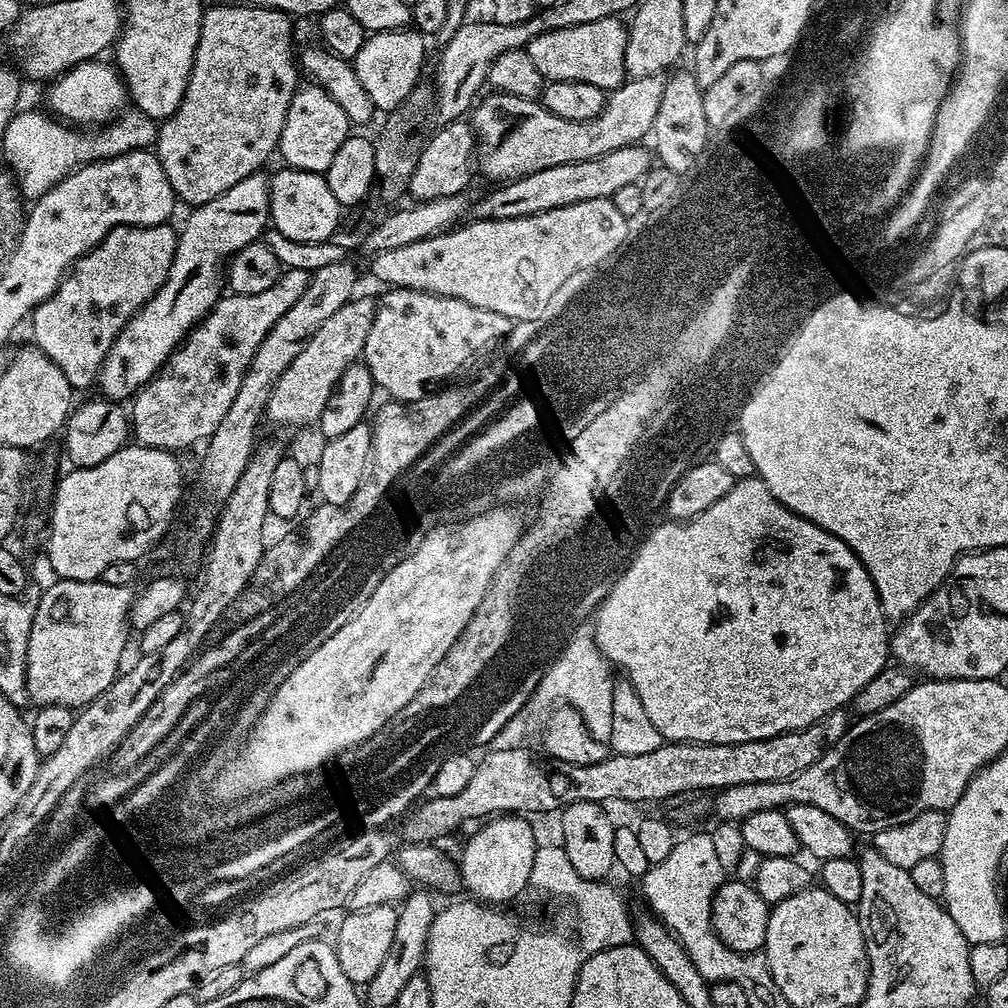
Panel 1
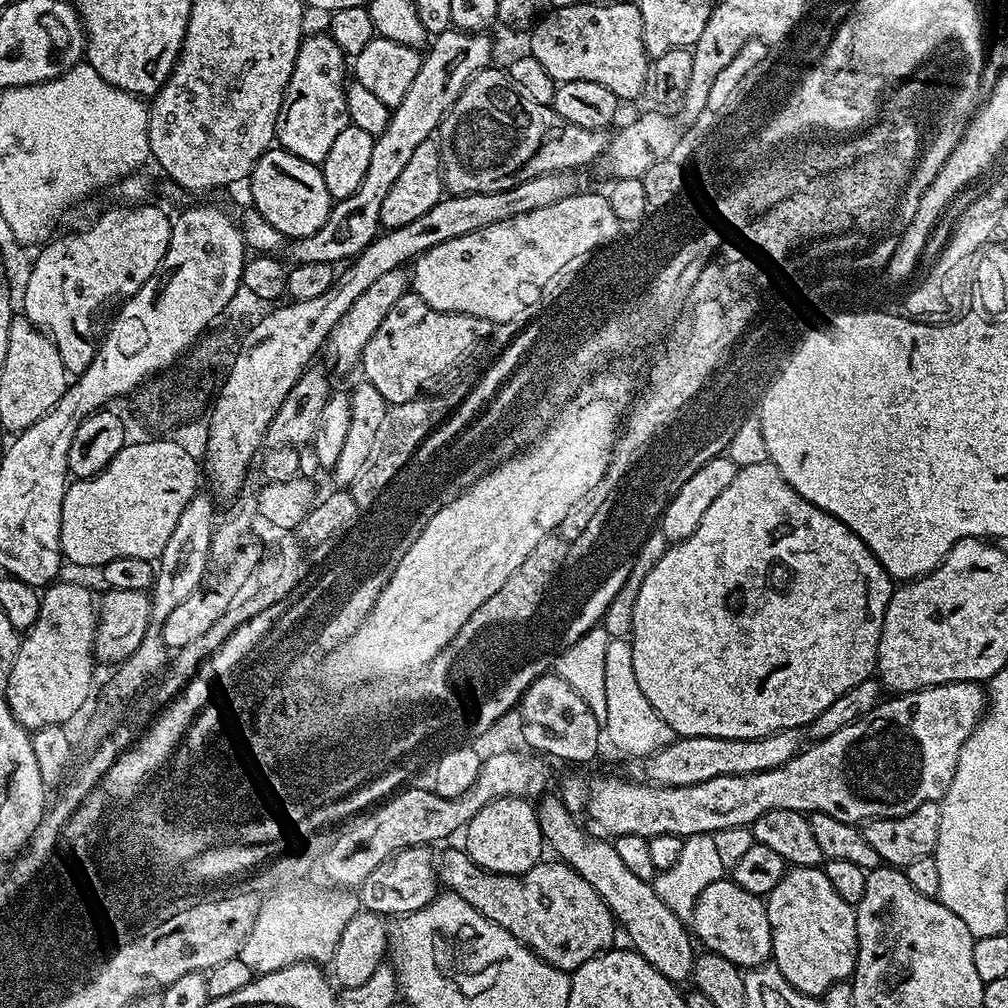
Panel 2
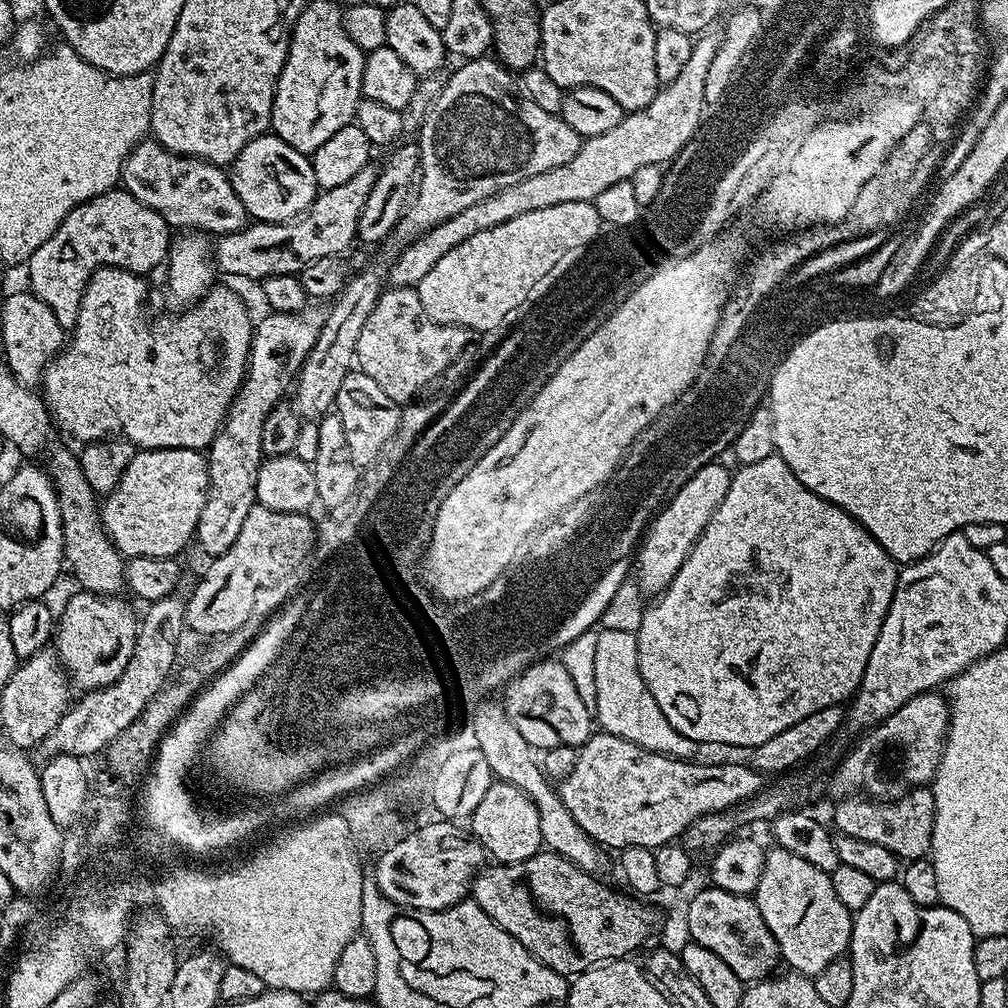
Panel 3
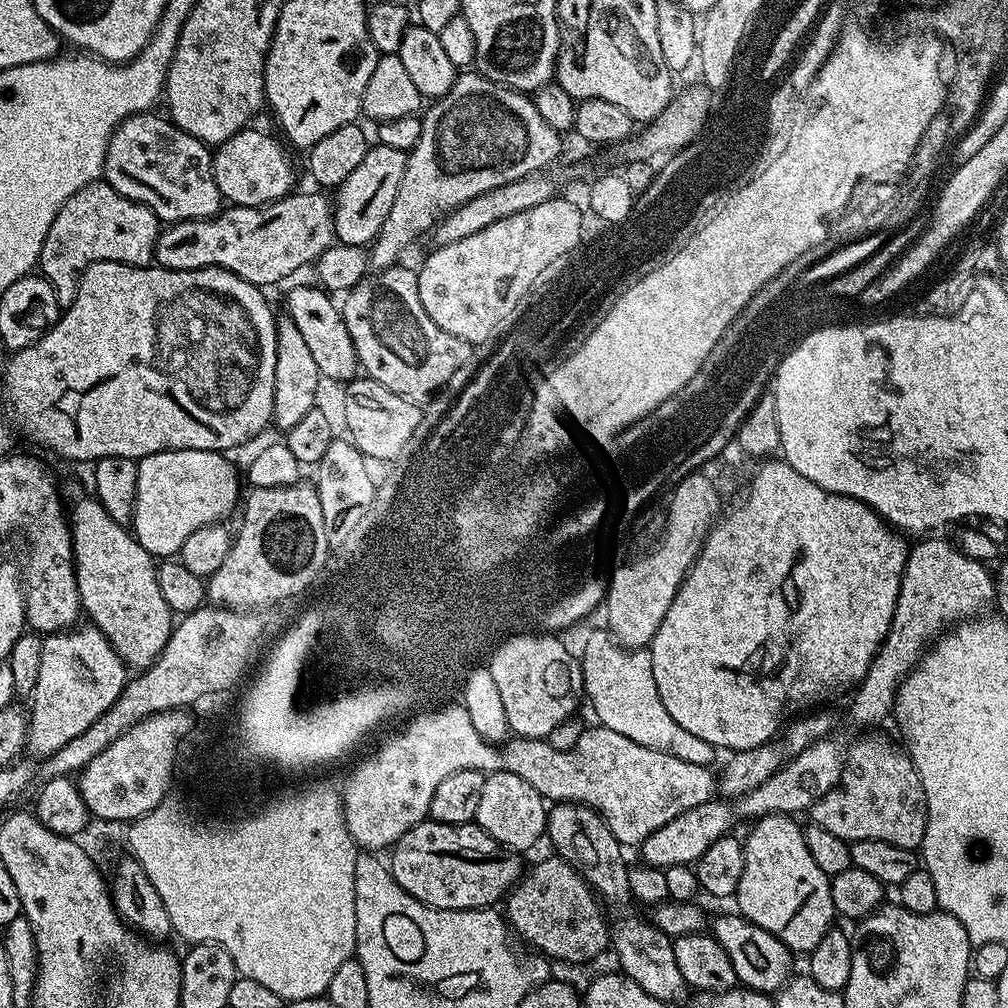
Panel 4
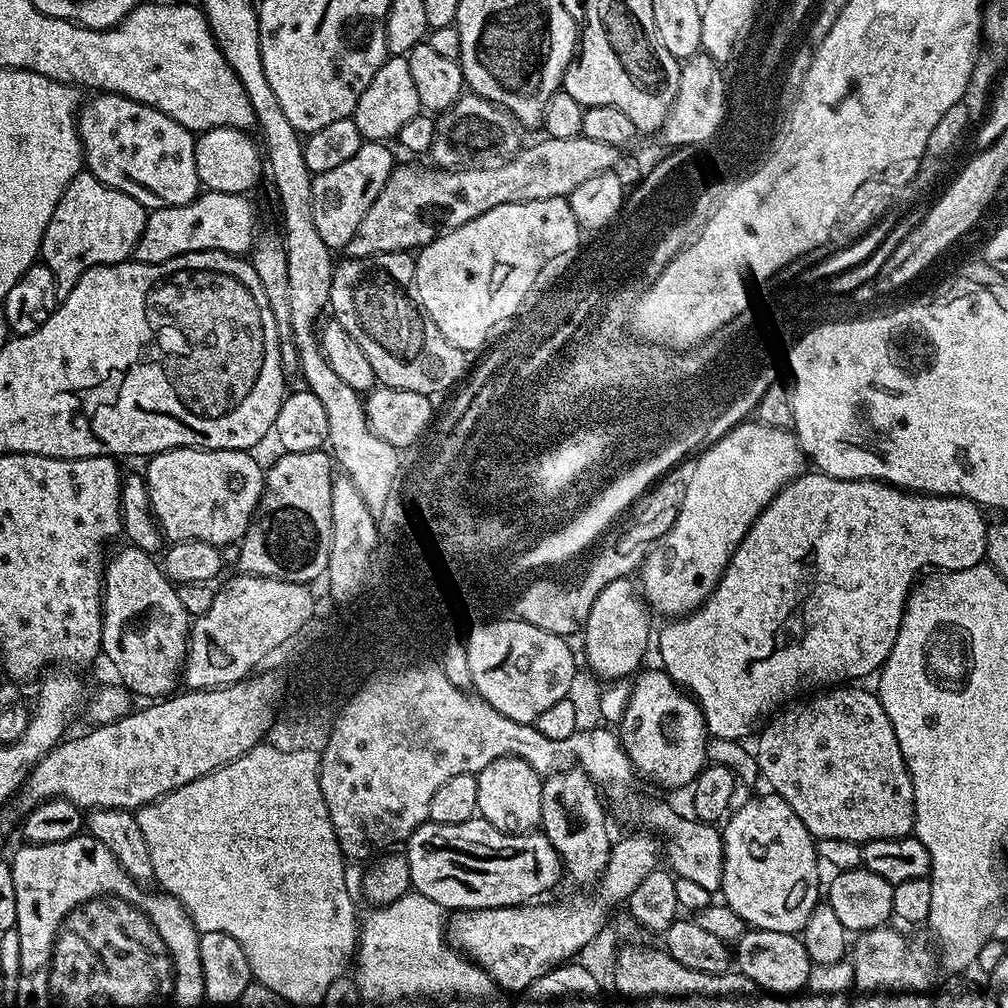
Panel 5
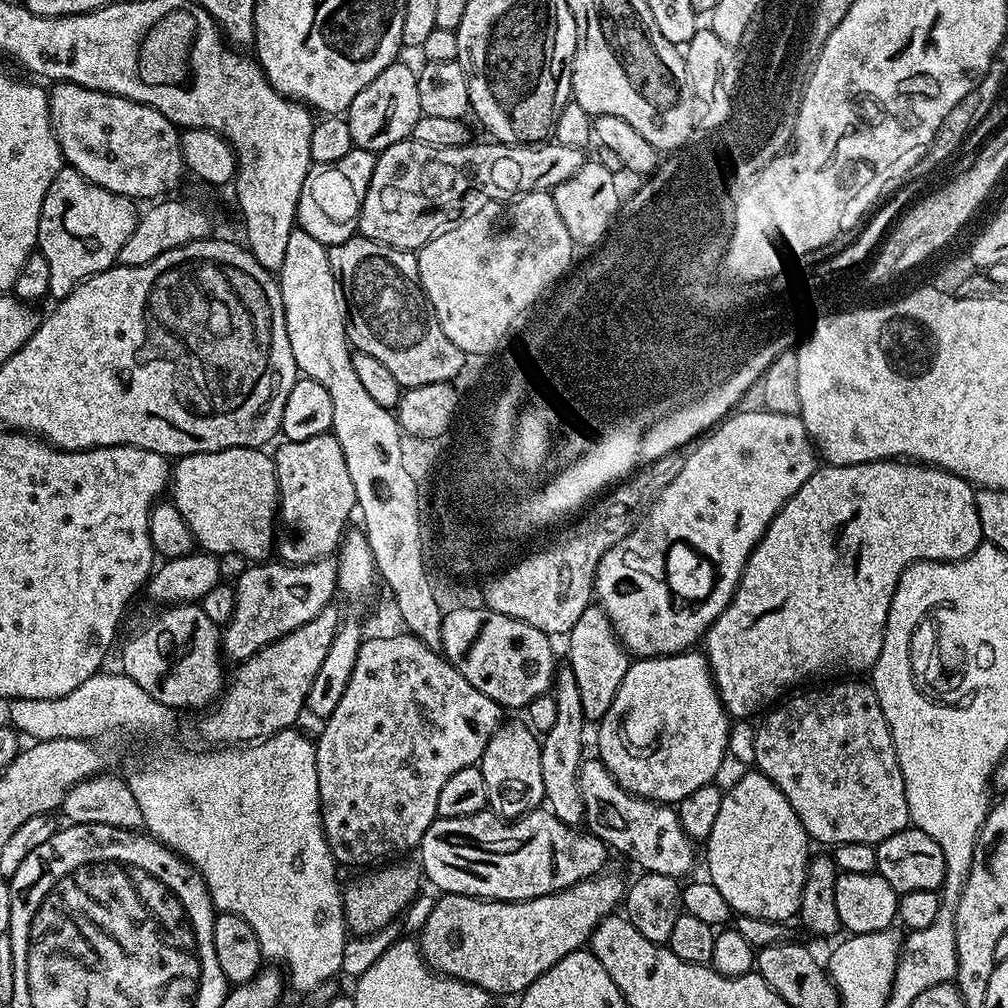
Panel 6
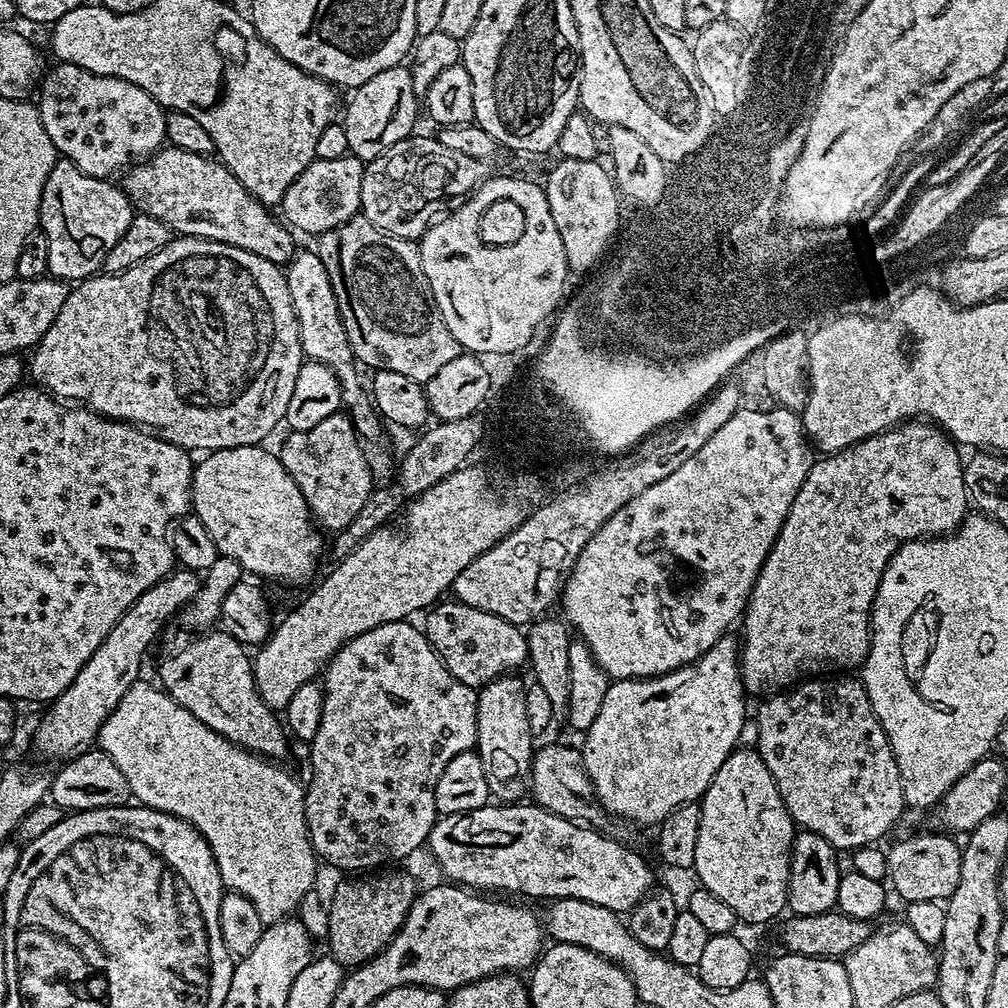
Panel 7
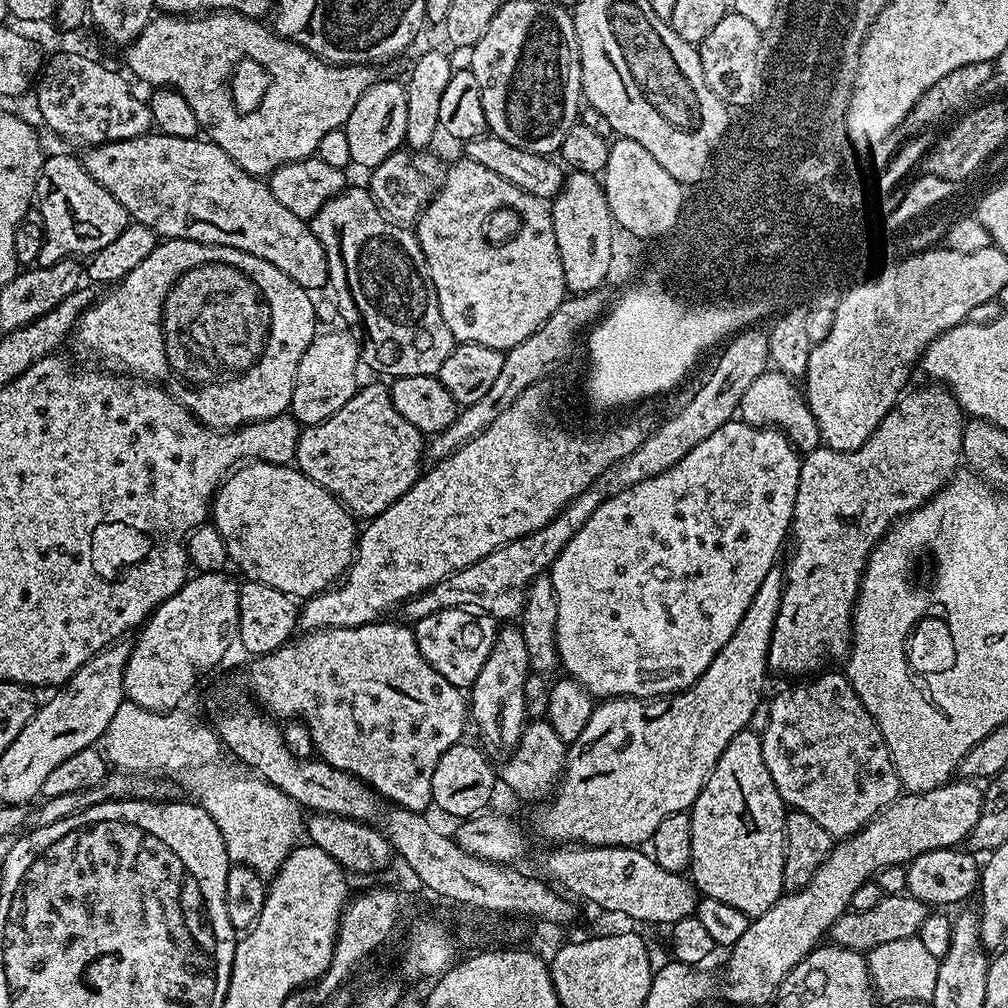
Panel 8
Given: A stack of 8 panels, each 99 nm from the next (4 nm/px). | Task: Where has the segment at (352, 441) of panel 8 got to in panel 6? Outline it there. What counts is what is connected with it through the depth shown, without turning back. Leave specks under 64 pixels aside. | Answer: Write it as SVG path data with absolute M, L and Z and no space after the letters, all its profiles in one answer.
M331 431L323 432L314 438L306 438L305 440L284 440L281 445L281 448L277 452L274 452L276 485L280 491L278 497L278 531L274 536L274 552L277 552L275 555L286 564L298 565L312 563L316 559L322 559L324 556L331 555L339 547L341 539L350 524L348 523L348 519L354 516L354 513L357 511L354 482L350 482L350 470L346 470L346 458L342 458L342 446L338 446L338 442Z

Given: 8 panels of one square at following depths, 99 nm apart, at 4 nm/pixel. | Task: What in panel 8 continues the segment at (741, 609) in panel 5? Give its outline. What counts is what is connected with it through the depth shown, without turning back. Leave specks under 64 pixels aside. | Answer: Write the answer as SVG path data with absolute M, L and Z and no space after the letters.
M928 386L901 395L896 406L870 434L870 438L853 452L835 452L823 446L801 459L798 474L798 498L794 502L790 548L792 557L783 569L782 606L770 638L768 667L792 678L808 678L823 673L839 662L847 661L852 646L852 609L860 592L860 580L872 553L872 547L897 520L928 503L962 464L962 434L966 413L955 396L944 386Z

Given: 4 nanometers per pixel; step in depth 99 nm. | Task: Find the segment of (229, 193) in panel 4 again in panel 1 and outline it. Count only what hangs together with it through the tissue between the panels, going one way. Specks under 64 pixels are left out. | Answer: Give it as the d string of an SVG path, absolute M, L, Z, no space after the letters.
M280 166L280 169L270 176L270 210L268 211L271 227L277 228L286 238L294 238L294 242L322 242L323 240L333 239L337 234L336 227L340 224L342 209L338 198L330 194L330 186L327 179L321 173L307 172L297 168Z

